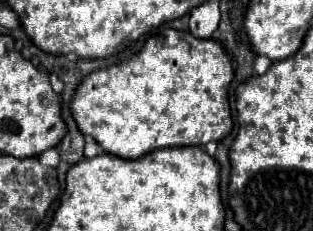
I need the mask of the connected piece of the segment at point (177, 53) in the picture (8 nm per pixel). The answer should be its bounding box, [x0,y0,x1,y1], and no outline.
[69,29,233,159]

